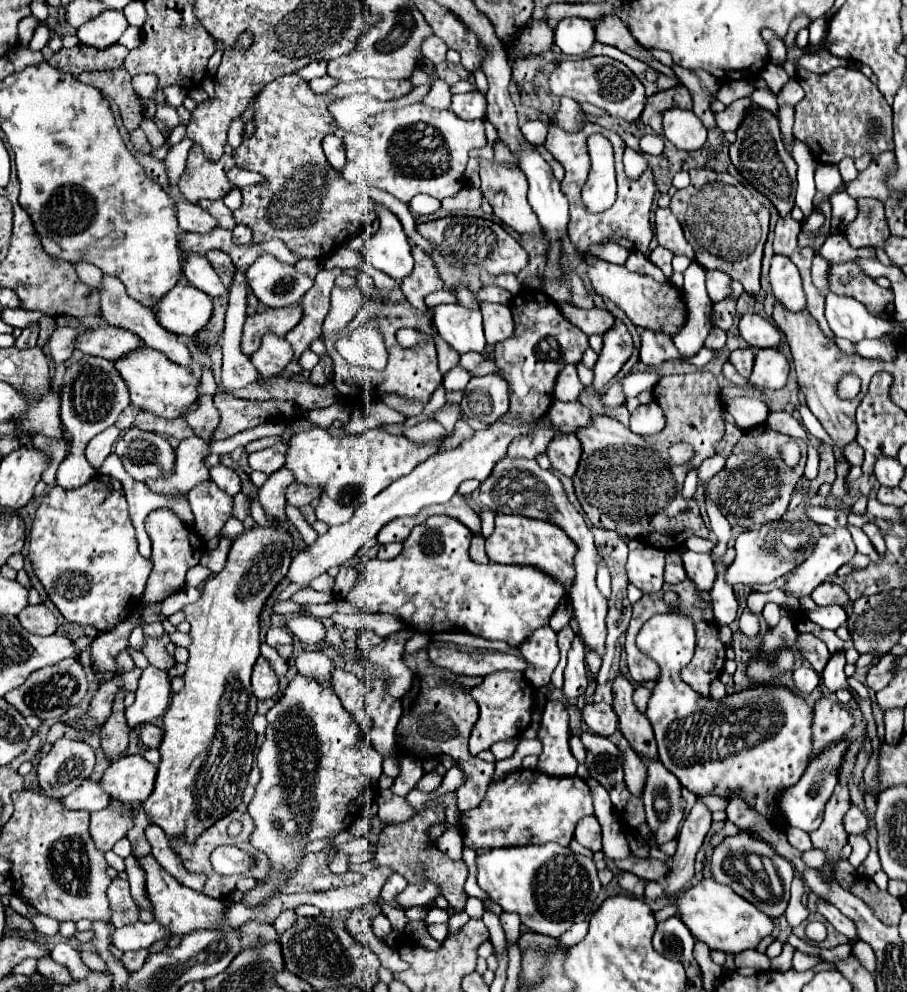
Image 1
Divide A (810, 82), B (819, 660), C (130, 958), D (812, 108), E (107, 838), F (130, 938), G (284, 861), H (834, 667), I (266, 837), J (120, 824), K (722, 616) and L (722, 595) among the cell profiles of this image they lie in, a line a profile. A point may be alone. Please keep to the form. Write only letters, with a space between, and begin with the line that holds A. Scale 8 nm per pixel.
A D
B
C
E J
F
G I
H
K L

